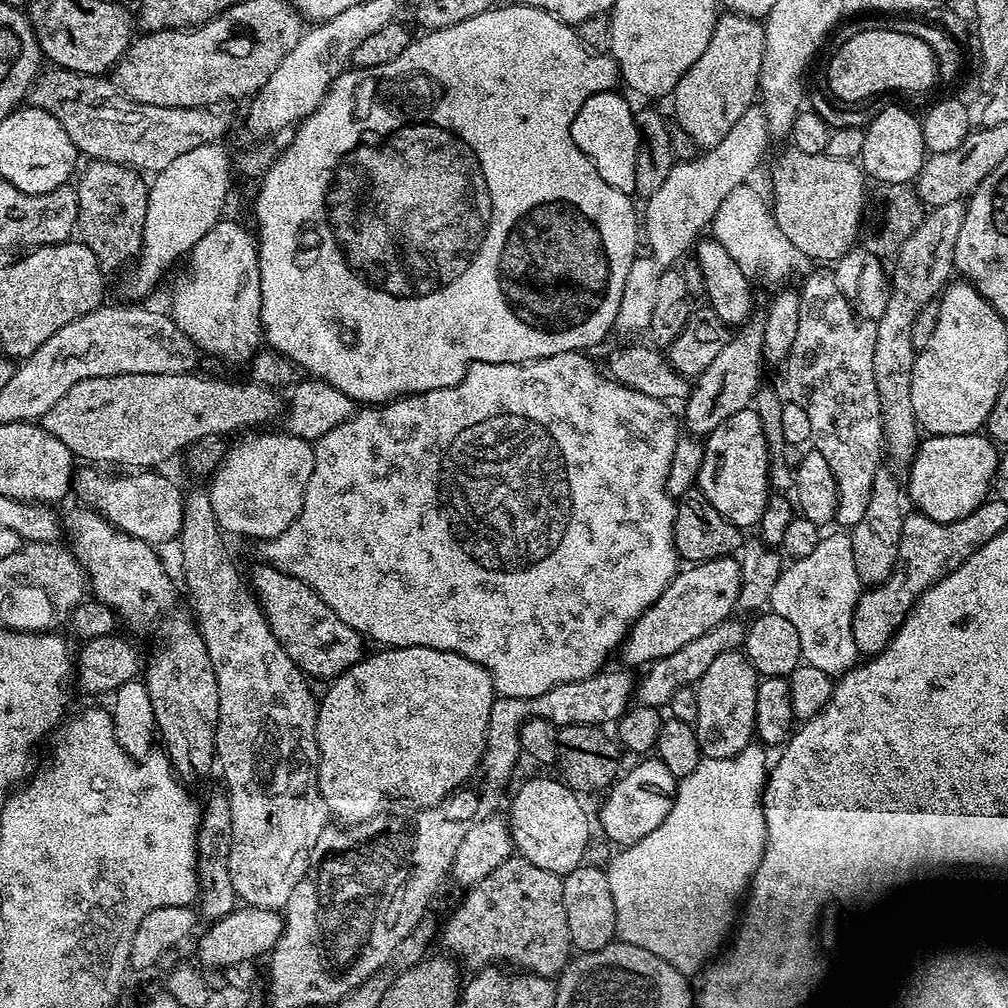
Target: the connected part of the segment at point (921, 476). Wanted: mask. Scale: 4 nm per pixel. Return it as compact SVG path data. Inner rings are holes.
M980 432L949 436L925 435L919 441L916 455L910 461L912 469L908 472L908 480L906 478L907 493L915 511L944 524L966 518L989 499L999 461L997 445Z

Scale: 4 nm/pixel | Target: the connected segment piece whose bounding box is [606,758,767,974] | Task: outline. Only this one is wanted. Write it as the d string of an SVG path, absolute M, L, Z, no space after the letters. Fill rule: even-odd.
M733 758L701 759L699 766L679 781L671 813L666 814L658 830L650 830L646 838L621 847L617 851L620 853L606 864L610 895L614 897L616 936L623 943L642 946L642 950L658 954L658 958L685 974L692 974L713 955L712 947L724 928L732 899L741 895L756 871L758 858L764 855L766 812L763 807L756 808L756 788L748 780L742 781L740 792L732 796L734 765ZM732 800L741 804L744 812L732 812Z

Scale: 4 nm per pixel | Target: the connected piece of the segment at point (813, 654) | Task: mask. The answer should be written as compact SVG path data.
M844 530L836 531L840 532L834 533L833 536L821 535L817 548L812 553L806 554L806 558L798 558L783 565L781 576L768 600L771 611L782 614L782 618L787 618L793 624L794 630L798 630L800 655L806 664L833 666L832 664L842 663L844 656L857 655L852 623L862 583L855 566L851 535Z

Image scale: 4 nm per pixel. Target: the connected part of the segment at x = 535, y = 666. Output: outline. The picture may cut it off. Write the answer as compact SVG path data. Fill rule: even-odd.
M578 351L578 352L563 352L563 353L562 353L562 354L554 354L554 355L553 355L553 356L546 356L546 357L544 357L544 358L538 358L538 359L537 359L537 360L527 360L527 362L525 362L525 363L524 363L524 364L471 364L471 365L470 365L470 366L469 366L469 368L468 368L468 372L467 372L467 373L466 373L466 375L464 375L464 376L463 376L463 377L462 377L462 379L461 379L461 380L460 380L460 381L459 381L459 382L458 382L458 383L456 383L456 384L455 384L455 385L454 385L454 386L450 386L450 387L449 387L449 388L439 388L439 389L438 389L438 390L430 390L430 391L429 391L429 392L418 392L418 393L416 393L416 395L414 395L414 396L402 396L402 397L399 397L399 398L397 398L397 399L395 399L395 400L393 400L393 401L391 401L391 402L385 402L385 403L383 403L383 404L381 404L381 405L379 405L379 406L364 406L364 407L361 407L361 408L360 408L360 409L359 409L359 410L356 410L356 411L355 411L355 412L354 412L354 413L353 413L353 415L352 415L352 416L351 416L351 417L349 417L349 419L348 419L348 420L346 420L346 421L344 421L344 422L342 422L342 423L341 423L341 424L340 424L340 425L336 425L336 426L334 426L334 428L333 428L333 429L330 429L330 430L328 430L328 431L326 431L326 432L325 432L325 433L324 433L324 434L322 434L322 436L321 436L321 437L320 437L320 439L319 439L319 440L317 440L317 441L315 441L315 444L314 444L314 447L313 447L313 449L312 449L312 453L313 453L313 454L314 454L314 470L313 470L313 471L312 471L312 473L311 473L311 474L310 474L310 480L309 480L309 481L308 481L308 482L306 482L306 494L305 494L305 495L304 495L304 501L303 501L303 502L302 502L302 508L301 508L301 510L300 510L300 513L299 513L299 514L298 514L298 516L297 516L297 517L296 517L296 518L294 518L294 522L290 522L290 526L286 526L286 530L282 530L282 534L278 534L278 535L277 535L277 536L276 536L276 537L275 537L275 538L273 538L273 539L272 539L272 540L269 540L269 541L267 541L267 543L265 543L265 544L264 544L264 545L263 545L263 548L264 548L264 556L262 556L262 560L263 560L263 563L265 563L265 564L272 564L272 565L273 565L273 566L274 566L274 567L276 567L276 568L277 568L277 569L278 569L278 570L282 570L282 571L283 571L283 572L285 572L285 573L286 573L286 574L290 574L290 575L291 575L291 576L293 576L293 577L294 577L294 578L298 578L298 579L299 579L299 580L301 580L301 581L302 581L302 582L306 582L306 583L307 583L307 584L308 584L308 585L310 585L310 587L312 587L312 588L313 588L313 590L314 590L314 591L316 591L316 592L317 592L317 593L318 593L318 595L320 595L320 597L321 597L321 598L322 598L322 602L326 602L326 606L330 606L330 610L334 610L334 614L335 614L335 615L336 615L336 616L337 616L337 617L338 617L338 619L340 619L340 620L341 620L341 621L342 621L342 622L346 622L346 626L350 626L350 627L351 627L351 628L353 628L353 629L354 629L354 631L355 631L355 632L359 632L359 633L360 633L360 635L361 635L361 636L363 636L363 637L365 637L365 638L367 638L367 639L368 639L368 640L369 640L369 641L372 641L372 640L377 640L377 642L378 642L378 643L380 643L380 644L377 644L377 645L380 645L380 646L387 646L387 647L390 647L390 648L409 648L409 647L410 647L410 646L426 646L426 647L427 647L427 648L433 648L433 649L434 649L434 650L446 650L446 651L447 651L447 652L457 652L457 653L458 653L458 654L462 654L462 655L463 655L463 656L465 656L465 657L466 657L466 658L470 658L470 662L478 662L478 666L482 666L482 667L483 667L483 668L484 668L484 669L486 669L486 670L487 670L487 671L488 671L488 673L489 673L489 674L490 674L490 678L491 678L491 679L492 679L492 686L493 686L493 689L495 689L495 691L496 691L496 692L497 692L497 693L499 693L499 695L500 695L500 696L509 696L509 697L510 697L510 698L526 698L526 699L527 699L527 700L529 700L529 699L530 699L530 698L534 698L534 697L535 697L535 696L537 696L537 695L538 695L538 694L546 694L546 690L550 690L550 689L551 689L551 688L552 688L552 687L554 687L554 685L556 685L556 684L565 684L565 683L566 683L566 682L578 682L578 681L579 681L579 680L581 680L581 679L582 679L582 678L590 678L590 677L591 677L591 676L593 676L593 674L595 674L595 672L599 672L599 671L601 671L601 669L603 669L603 668L604 668L604 667L605 667L605 665L607 665L607 664L604 664L604 663L606 663L606 662L607 662L607 660L608 660L608 655L610 655L610 654L611 654L611 652L612 652L612 655L613 655L613 653L615 653L615 652L616 652L616 651L617 651L617 649L619 649L619 647L620 647L620 645L621 645L621 644L623 644L623 643L624 643L624 637L625 637L625 636L627 636L627 635L628 635L628 632L629 632L629 630L630 630L630 629L632 629L632 621L633 621L633 620L637 620L637 618L639 618L639 617L640 617L640 615L641 615L641 614L643 614L643 612L645 612L645 610L646 610L646 609L648 609L648 608L649 608L649 606L650 606L650 605L652 605L652 603L654 603L654 602L655 602L655 600L656 600L656 599L657 599L657 598L659 598L659 596L660 596L660 595L661 595L661 594L662 594L662 590L666 590L666 586L667 586L667 585L668 585L668 584L669 584L669 582L670 582L670 581L672 581L672 580L673 580L673 578L674 578L674 577L675 577L675 576L676 576L676 573L677 573L677 571L678 571L678 553L677 553L677 551L676 551L676 539L675 539L675 538L674 538L674 522L675 522L675 521L676 521L676 505L677 505L677 501L676 501L676 500L675 500L675 499L674 499L674 498L673 498L673 497L672 497L672 496L671 496L671 494L669 494L669 492L668 492L668 491L667 491L667 490L666 490L666 478L667 478L667 477L668 477L668 471L669 471L669 470L670 470L670 458L674 458L674 446L675 446L675 445L676 445L676 441L677 441L677 439L678 439L678 431L677 431L677 432L676 432L676 424L677 424L677 428L678 428L678 420L677 420L677 417L676 417L676 420L675 420L675 418L674 418L674 417L672 417L672 412L671 412L671 410L670 410L670 409L668 409L668 408L671 408L671 407L669 407L669 405L668 405L668 404L667 404L667 403L665 403L665 401L663 401L663 400L659 400L659 399L658 399L658 398L650 398L650 396L649 396L649 395L647 395L647 394L642 394L642 393L640 393L640 392L639 392L639 391L638 391L638 390L636 390L636 389L632 389L632 388L631 388L631 387L630 387L630 386L628 386L628 385L624 385L624 384L620 384L620 383L619 383L619 382L618 382L618 381L616 381L616 380L614 380L614 379L611 379L611 378L609 378L609 377L608 377L608 376L607 376L607 375L605 375L605 373L604 373L604 372L603 372L603 371L600 371L600 372L601 372L601 373L600 373L600 372L596 372L596 364L595 364L595 362L594 362L594 361L592 361L592 360L591 360L591 358L590 358L590 357L588 357L588 356L591 356L591 355L588 355L588 354L585 354L585 353L584 353L584 352L583 352L583 351Z

